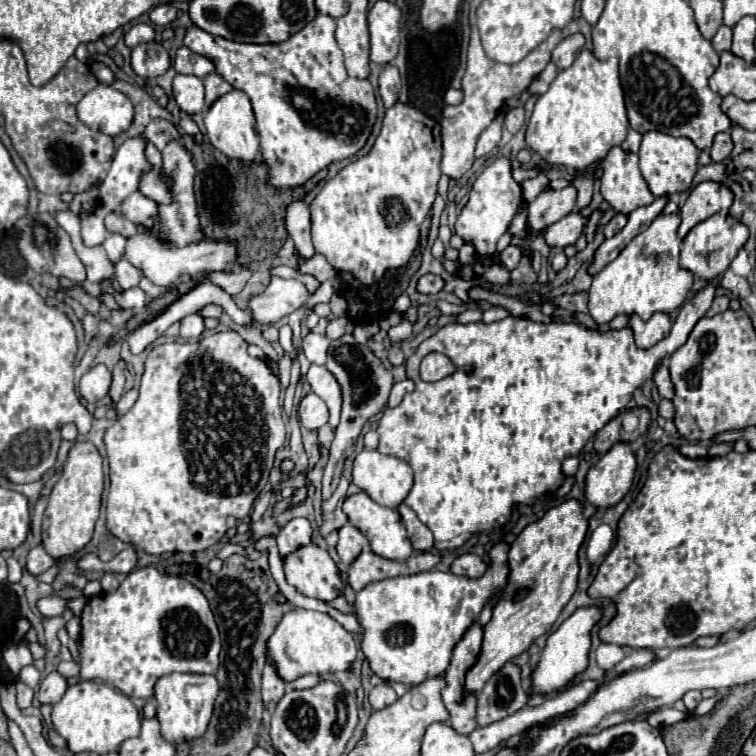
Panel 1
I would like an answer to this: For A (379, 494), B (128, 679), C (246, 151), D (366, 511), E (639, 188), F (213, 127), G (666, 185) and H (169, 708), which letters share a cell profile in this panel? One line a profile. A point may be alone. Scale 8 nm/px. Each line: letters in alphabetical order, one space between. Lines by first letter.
A
B
C F
D
E
G
H

